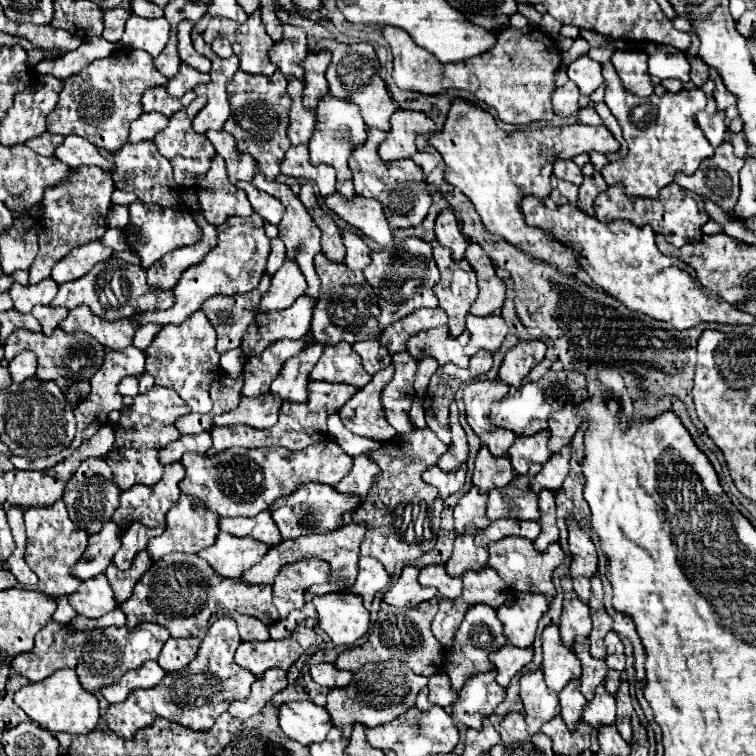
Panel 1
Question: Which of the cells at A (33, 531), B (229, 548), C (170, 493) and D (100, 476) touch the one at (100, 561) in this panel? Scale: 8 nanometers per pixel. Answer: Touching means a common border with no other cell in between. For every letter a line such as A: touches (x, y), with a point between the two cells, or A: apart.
A: touches (77, 561)
B: apart
C: touches (116, 524)
D: touches (101, 527)

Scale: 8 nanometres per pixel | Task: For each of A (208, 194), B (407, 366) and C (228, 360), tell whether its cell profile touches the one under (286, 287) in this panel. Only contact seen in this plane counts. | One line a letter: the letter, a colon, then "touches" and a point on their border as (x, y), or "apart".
A: apart
B: apart
C: apart

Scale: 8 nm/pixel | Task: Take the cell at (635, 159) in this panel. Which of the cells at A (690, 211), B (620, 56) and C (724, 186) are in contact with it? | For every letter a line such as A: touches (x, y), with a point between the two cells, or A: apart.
A: touches (639, 196)
B: touches (623, 86)
C: touches (696, 169)

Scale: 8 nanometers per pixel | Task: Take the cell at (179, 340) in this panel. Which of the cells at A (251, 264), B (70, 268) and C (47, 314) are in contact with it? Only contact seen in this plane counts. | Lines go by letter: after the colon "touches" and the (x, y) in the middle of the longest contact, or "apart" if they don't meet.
A: touches (183, 321)
B: apart
C: apart

